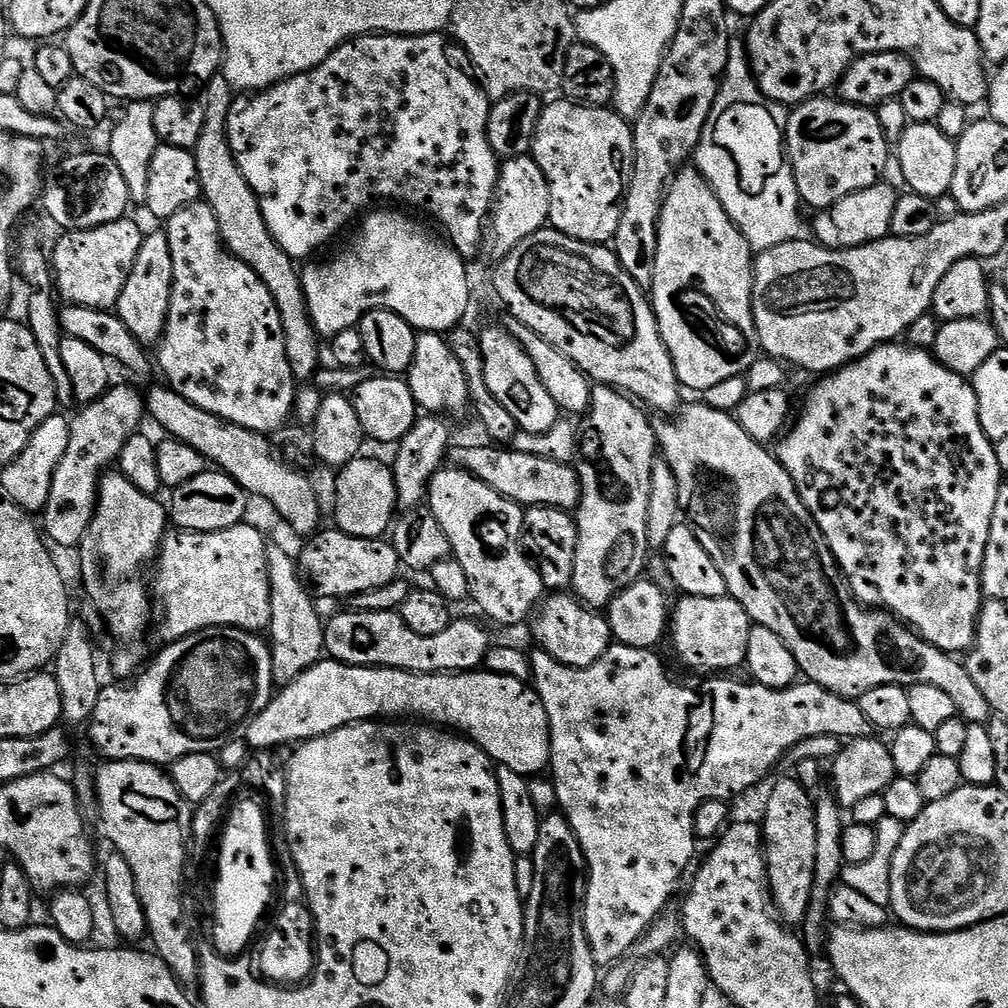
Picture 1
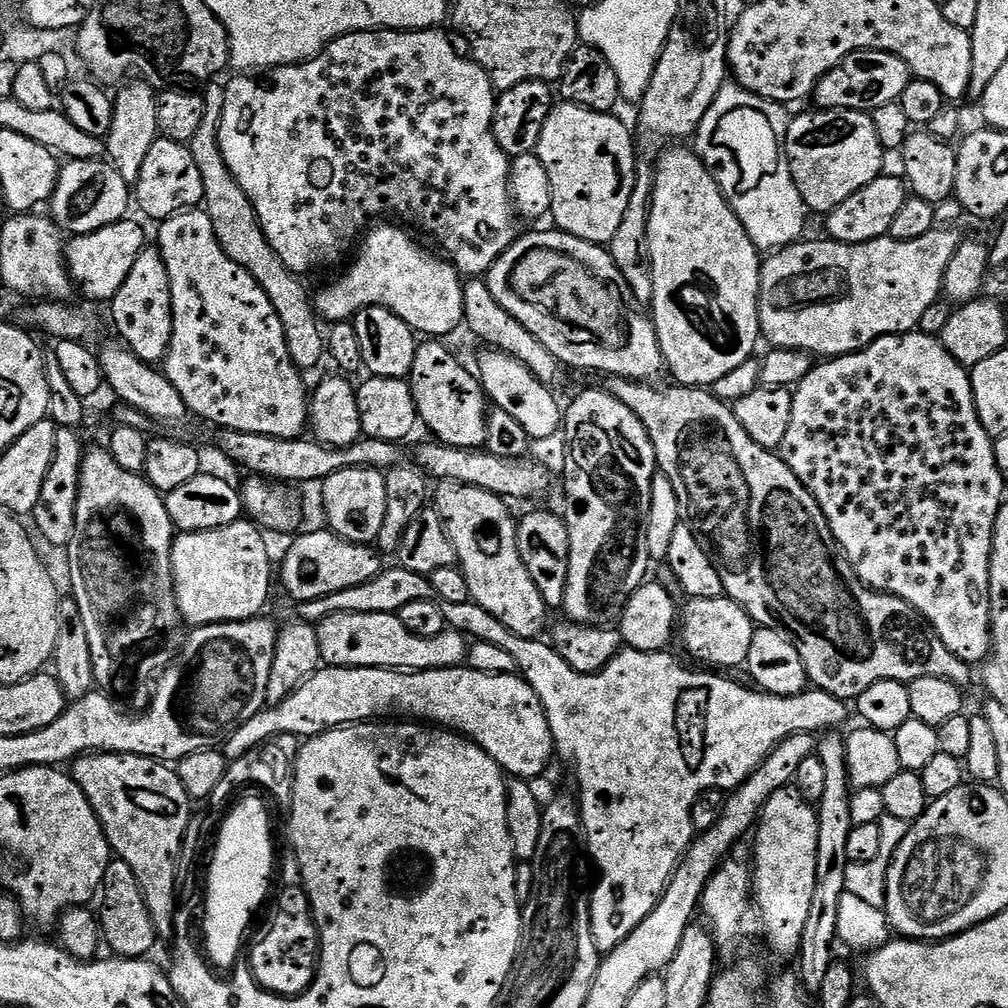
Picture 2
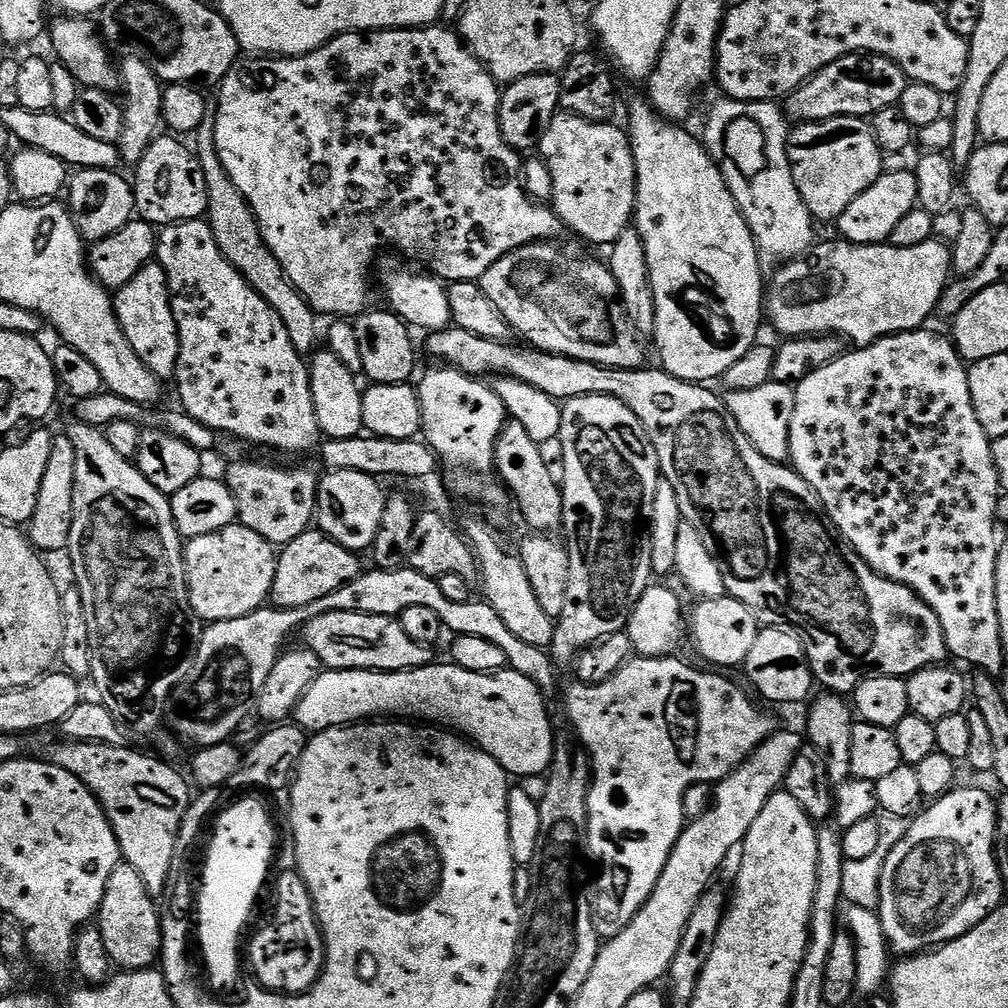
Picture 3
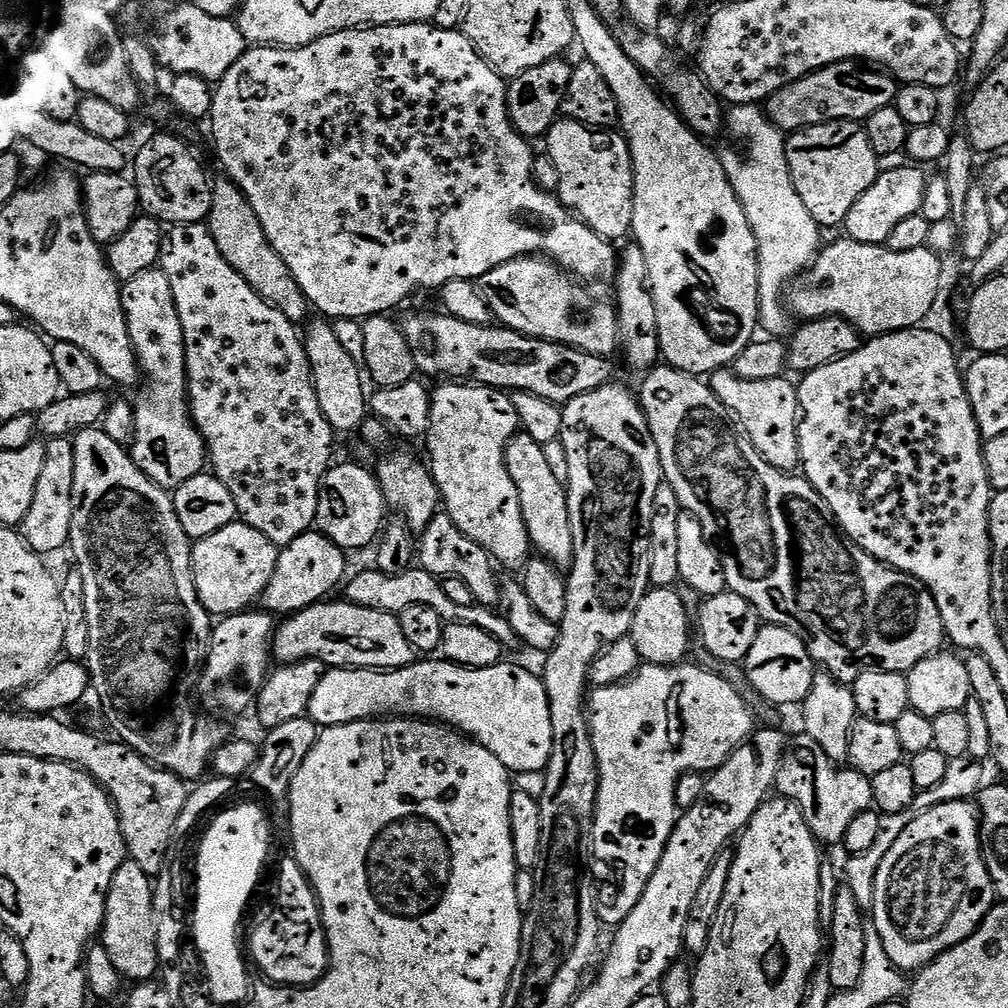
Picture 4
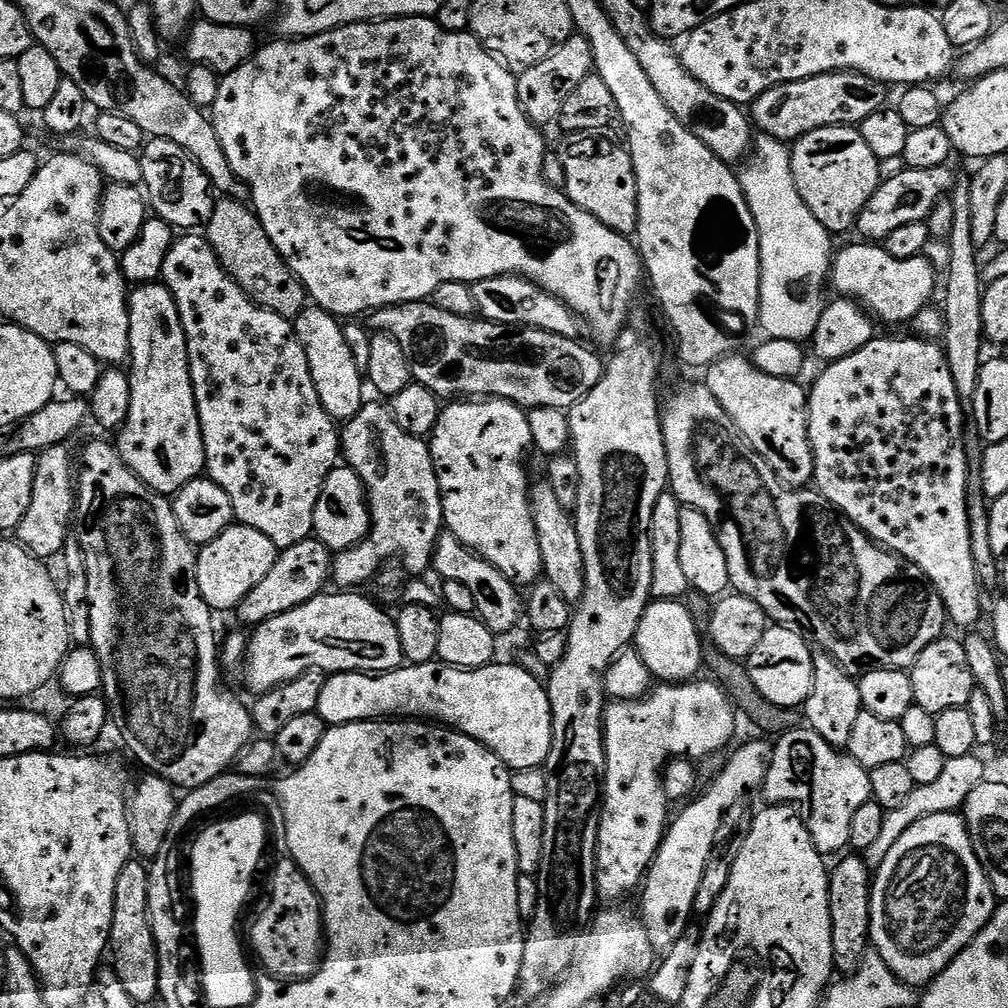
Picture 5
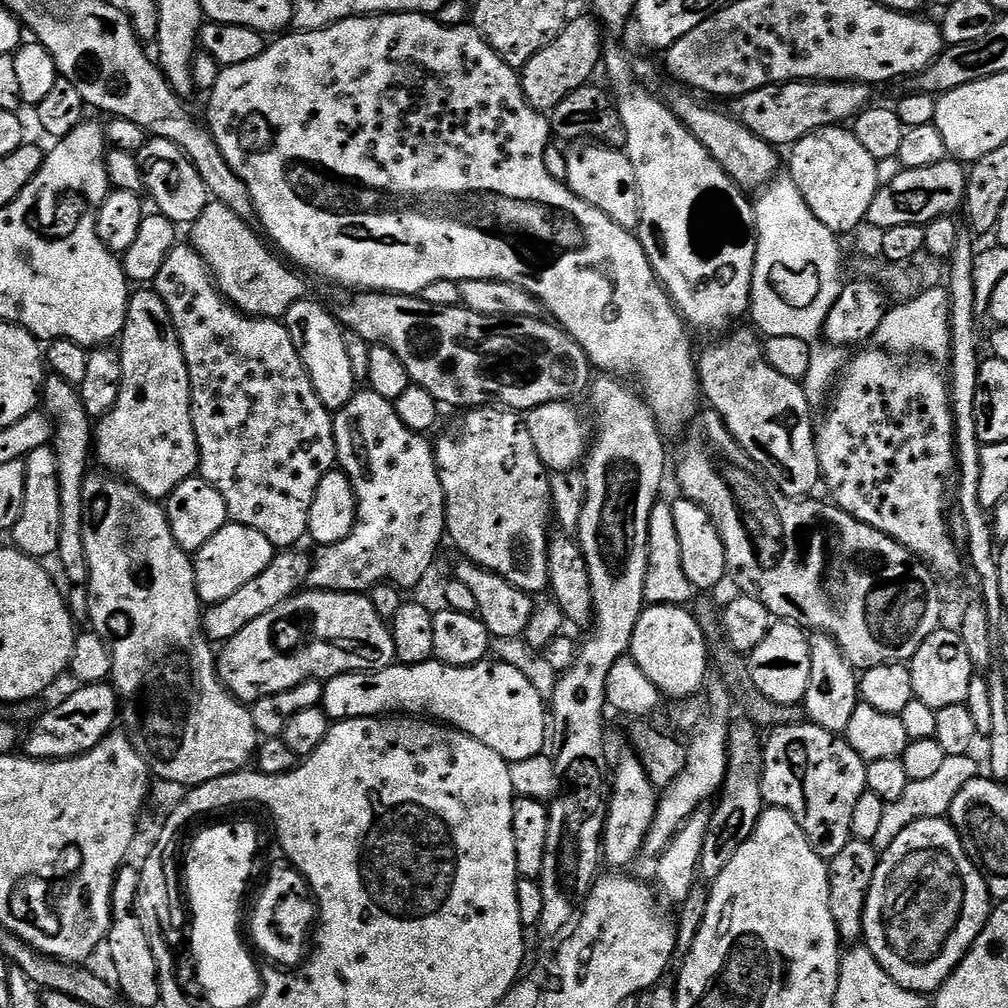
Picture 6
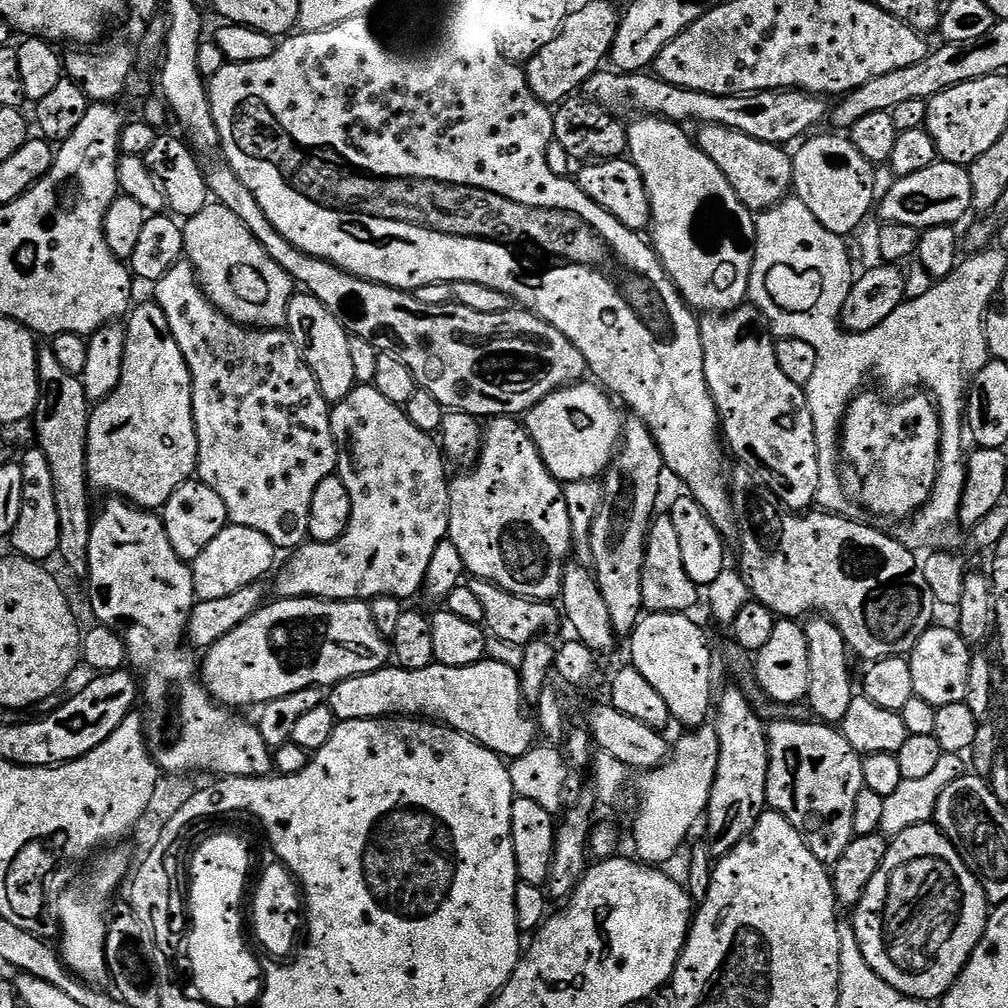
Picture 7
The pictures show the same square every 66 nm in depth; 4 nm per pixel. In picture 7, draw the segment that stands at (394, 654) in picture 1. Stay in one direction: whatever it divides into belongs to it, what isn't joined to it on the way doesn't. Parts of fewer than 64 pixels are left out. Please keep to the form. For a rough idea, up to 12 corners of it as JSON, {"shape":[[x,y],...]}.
{"shape":[[362,600],[265,603],[202,656],[244,710],[377,672]]}

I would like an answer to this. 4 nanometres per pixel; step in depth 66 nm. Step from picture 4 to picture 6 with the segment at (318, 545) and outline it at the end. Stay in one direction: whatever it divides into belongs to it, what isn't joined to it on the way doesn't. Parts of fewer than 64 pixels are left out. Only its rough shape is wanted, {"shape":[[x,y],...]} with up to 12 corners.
{"shape":[[277,551],[258,578],[204,612],[227,642],[308,584],[313,557]]}

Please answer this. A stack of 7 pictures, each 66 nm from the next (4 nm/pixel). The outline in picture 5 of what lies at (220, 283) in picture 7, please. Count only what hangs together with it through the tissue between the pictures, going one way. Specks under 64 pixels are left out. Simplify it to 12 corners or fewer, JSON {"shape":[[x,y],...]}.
{"shape":[[217,199],[206,235],[255,304],[295,321],[306,293],[245,201]]}

